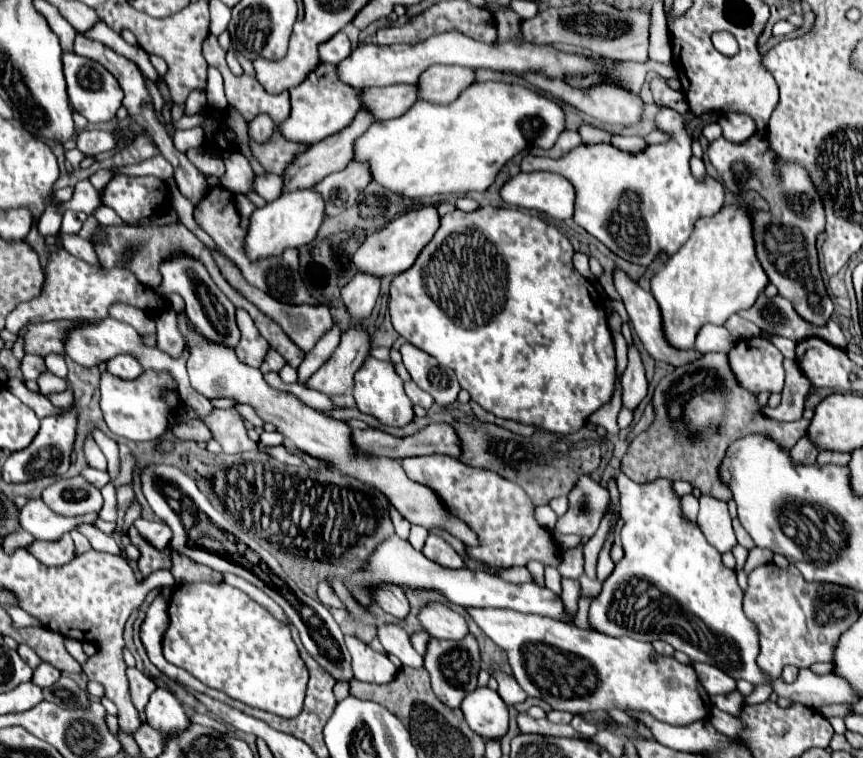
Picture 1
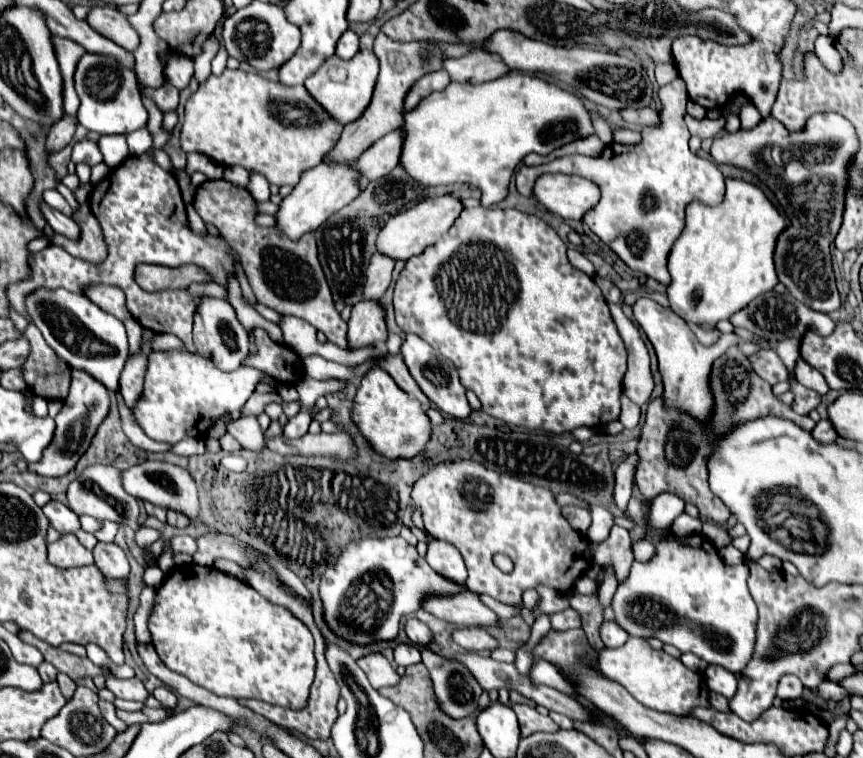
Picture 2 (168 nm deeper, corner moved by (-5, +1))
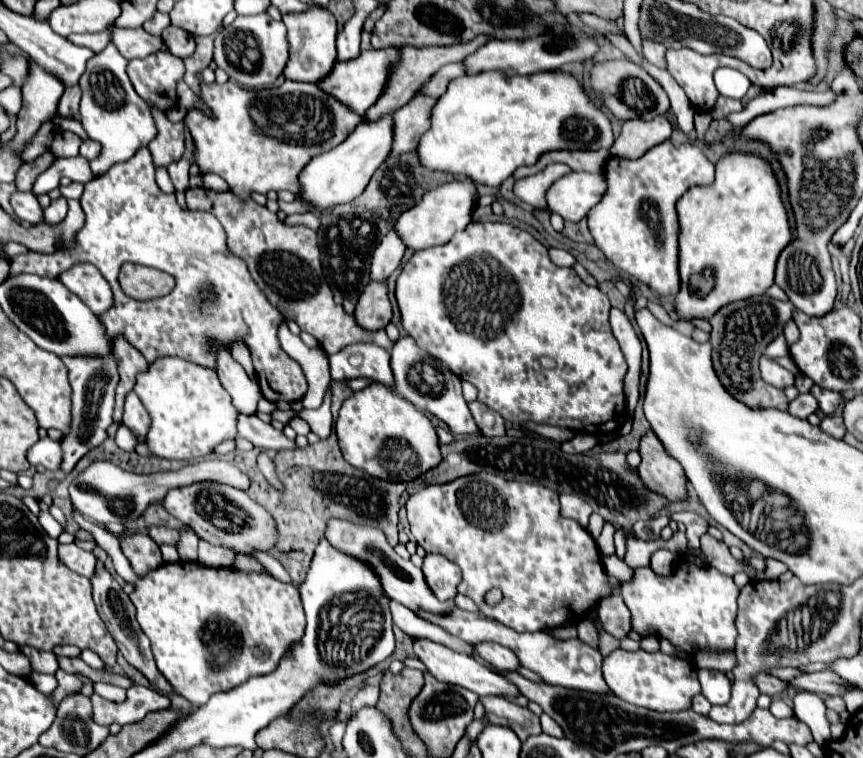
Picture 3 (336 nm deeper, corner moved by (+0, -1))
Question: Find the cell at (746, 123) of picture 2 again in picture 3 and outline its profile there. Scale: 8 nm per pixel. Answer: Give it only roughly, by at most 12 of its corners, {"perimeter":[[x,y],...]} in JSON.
{"perimeter":[[719,96],[713,118],[727,118],[733,112],[741,112],[739,100]]}

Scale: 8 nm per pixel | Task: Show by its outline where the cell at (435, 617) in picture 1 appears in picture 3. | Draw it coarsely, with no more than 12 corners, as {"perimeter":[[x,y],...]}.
{"perimeter":[[493,642],[479,644],[475,652],[501,672],[517,670],[513,650]]}

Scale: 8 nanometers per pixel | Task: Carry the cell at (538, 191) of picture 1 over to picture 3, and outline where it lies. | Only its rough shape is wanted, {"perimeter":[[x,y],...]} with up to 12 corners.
{"perimeter":[[571,172],[549,188],[549,210],[579,222],[603,198],[603,172]]}

